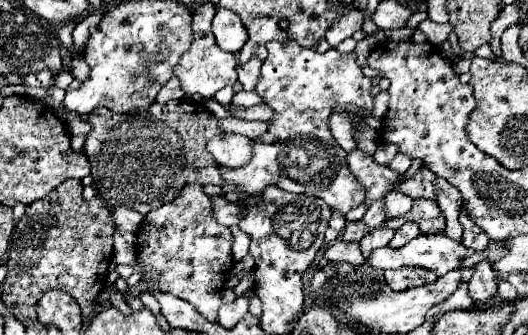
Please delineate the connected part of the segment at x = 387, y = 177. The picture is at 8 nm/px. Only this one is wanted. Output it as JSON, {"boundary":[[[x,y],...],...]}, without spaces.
{"boundary":[[[356,149],[348,153],[348,165],[350,171],[364,183],[366,187],[366,207],[370,207],[374,201],[382,199],[388,191],[396,189],[402,181],[400,173],[394,173],[392,169],[384,165],[376,165],[372,157],[368,157],[364,151]]]}

